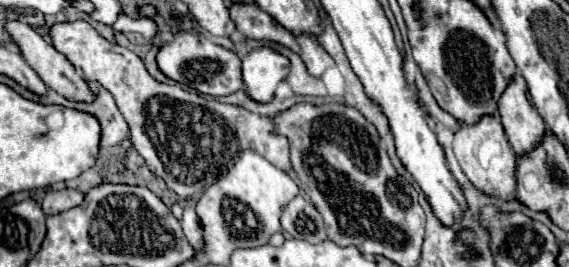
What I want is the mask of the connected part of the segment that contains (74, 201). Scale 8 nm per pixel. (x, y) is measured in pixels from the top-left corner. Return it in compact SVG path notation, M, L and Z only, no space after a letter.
M63 188L63 190L57 190L57 192L45 194L41 208L43 208L43 212L45 212L47 216L55 216L55 214L65 212L65 210L69 210L69 208L75 208L77 204L81 204L83 198L85 198L83 192Z

